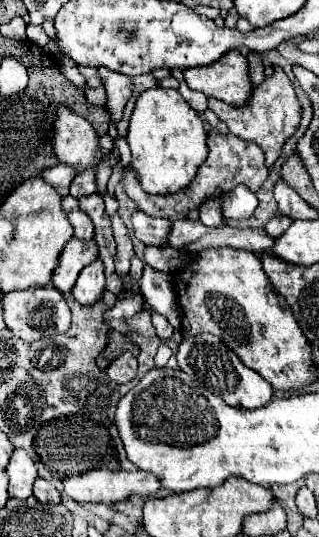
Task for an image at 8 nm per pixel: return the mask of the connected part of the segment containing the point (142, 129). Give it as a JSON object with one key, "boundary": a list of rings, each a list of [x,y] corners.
{"boundary":[[[148,89],[144,91],[132,111],[128,137],[132,151],[132,167],[140,187],[150,195],[172,195],[186,189],[198,167],[208,159],[206,131],[198,113],[174,89]]]}

